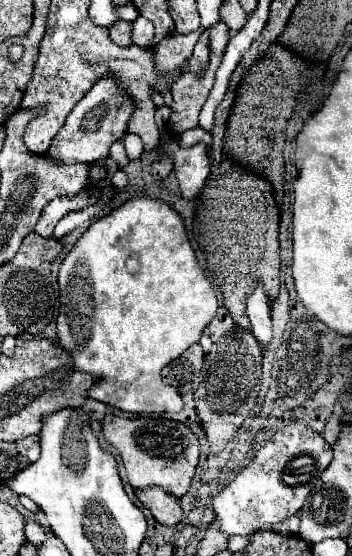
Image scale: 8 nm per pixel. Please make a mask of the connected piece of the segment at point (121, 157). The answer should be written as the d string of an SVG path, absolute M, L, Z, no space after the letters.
M117 141L117 143L113 143L111 145L111 159L115 159L117 161L117 165L123 169L125 165L129 165L129 157L127 157L127 153L125 153L125 147L123 147L123 143L121 141Z

